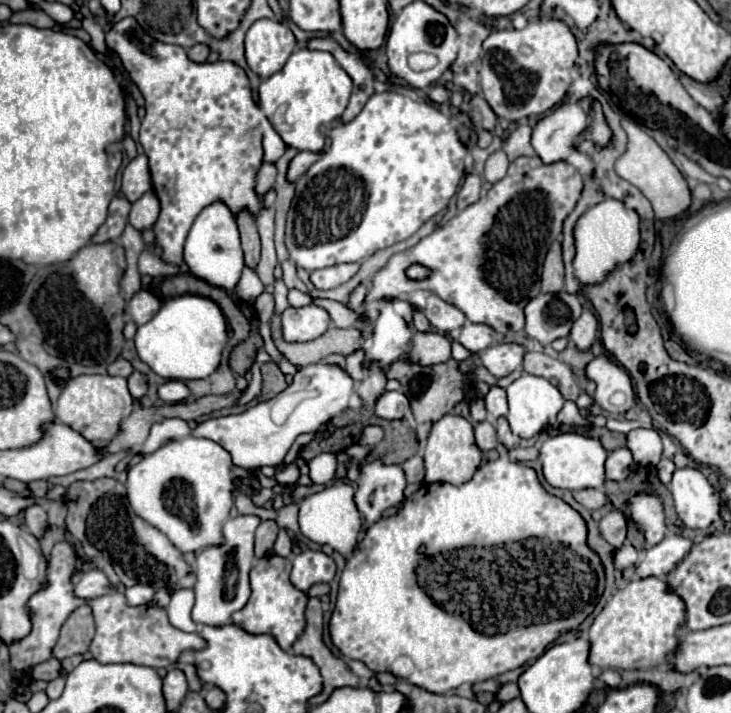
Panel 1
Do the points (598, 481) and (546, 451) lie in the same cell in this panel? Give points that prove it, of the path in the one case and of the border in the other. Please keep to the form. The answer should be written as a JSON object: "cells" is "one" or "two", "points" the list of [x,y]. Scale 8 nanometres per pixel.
{"cells":"one","points":[[584,470]]}

